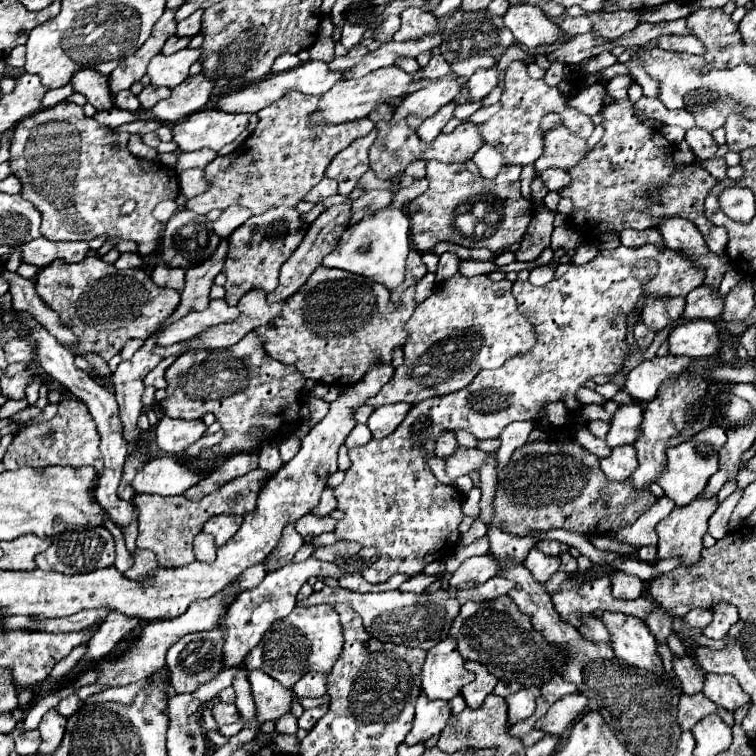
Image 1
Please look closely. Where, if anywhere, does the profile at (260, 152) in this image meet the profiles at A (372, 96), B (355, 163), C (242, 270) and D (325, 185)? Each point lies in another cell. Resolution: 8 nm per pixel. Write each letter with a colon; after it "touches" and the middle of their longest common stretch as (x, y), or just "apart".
A: touches (323, 127)
B: touches (346, 148)
C: touches (273, 207)
D: touches (313, 186)

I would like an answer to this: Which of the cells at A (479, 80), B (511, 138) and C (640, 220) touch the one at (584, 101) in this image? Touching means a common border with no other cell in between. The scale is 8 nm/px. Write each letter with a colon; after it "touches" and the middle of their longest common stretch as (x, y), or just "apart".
A: apart
B: touches (578, 109)
C: touches (605, 88)

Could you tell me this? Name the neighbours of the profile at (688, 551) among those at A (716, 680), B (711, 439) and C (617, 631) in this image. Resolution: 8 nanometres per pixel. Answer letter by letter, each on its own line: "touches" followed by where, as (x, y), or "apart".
A: apart
B: touches (687, 504)
C: apart

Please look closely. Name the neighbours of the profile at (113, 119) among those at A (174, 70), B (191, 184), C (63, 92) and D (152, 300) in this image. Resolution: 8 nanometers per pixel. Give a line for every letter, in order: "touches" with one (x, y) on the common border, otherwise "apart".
A: apart
B: apart
C: apart
D: apart

